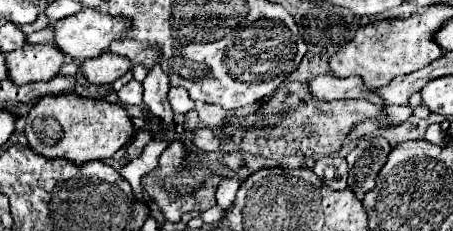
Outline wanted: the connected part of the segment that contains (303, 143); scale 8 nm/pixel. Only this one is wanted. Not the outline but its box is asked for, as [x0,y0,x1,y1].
[233,81,399,162]

